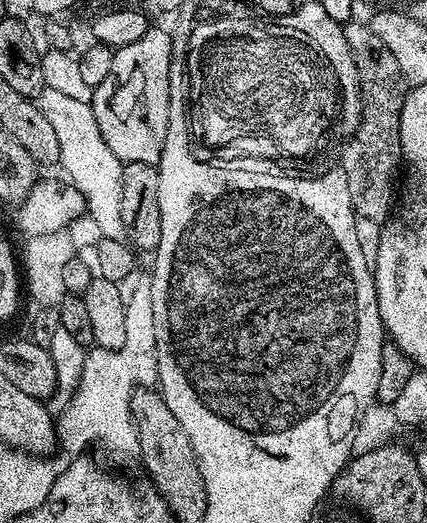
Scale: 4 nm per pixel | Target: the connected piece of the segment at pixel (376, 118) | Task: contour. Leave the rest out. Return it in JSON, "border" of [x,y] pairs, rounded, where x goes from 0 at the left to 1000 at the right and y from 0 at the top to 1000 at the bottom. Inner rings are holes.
{"border":[[[827,36],[806,48],[810,82],[824,99],[834,145],[852,174],[843,182],[848,235],[838,241],[838,260],[815,277],[813,291],[806,293],[806,315],[813,317],[806,333],[815,337],[815,356],[820,358],[820,388],[834,398],[836,415],[867,419],[897,426],[918,413],[923,394],[932,384],[932,346],[927,337],[939,337],[941,310],[941,266],[937,264],[937,229],[941,228],[941,197],[951,176],[951,157],[941,136],[932,128],[932,113],[923,113],[923,103],[913,99],[913,90],[876,67],[869,46],[850,48],[841,36]]]}

